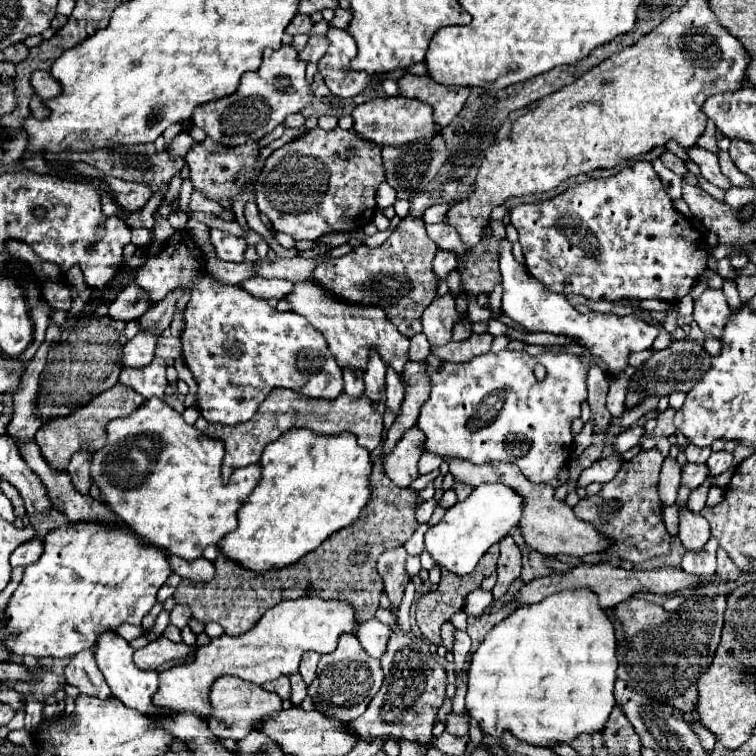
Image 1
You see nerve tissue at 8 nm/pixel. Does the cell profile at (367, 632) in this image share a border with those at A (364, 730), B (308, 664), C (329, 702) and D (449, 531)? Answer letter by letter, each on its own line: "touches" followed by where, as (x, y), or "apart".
A: touches (387, 643)
B: apart
C: touches (364, 648)
D: apart

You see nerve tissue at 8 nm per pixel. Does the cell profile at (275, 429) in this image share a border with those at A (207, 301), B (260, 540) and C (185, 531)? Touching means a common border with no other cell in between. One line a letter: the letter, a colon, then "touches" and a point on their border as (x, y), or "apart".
A: touches (264, 400)
B: touches (316, 433)
C: touches (222, 456)

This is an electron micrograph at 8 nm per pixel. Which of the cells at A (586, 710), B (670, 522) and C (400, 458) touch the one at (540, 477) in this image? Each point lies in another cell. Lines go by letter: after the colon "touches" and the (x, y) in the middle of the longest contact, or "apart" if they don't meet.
A: apart
B: apart
C: touches (422, 433)

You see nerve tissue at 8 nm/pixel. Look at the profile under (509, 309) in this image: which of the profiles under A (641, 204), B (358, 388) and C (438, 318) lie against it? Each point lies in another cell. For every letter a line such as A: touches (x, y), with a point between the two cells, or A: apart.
A: touches (541, 283)
B: apart
C: apart

